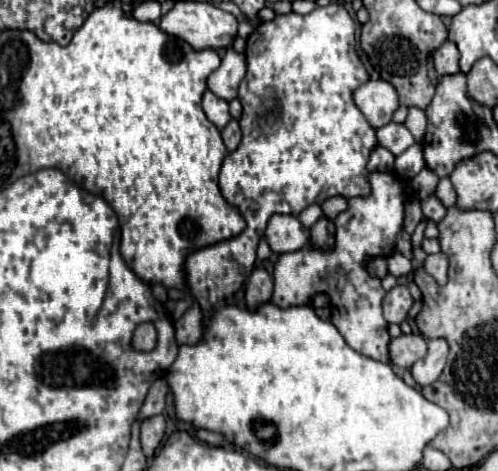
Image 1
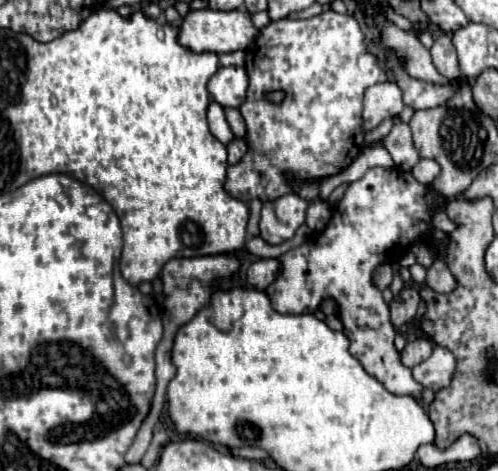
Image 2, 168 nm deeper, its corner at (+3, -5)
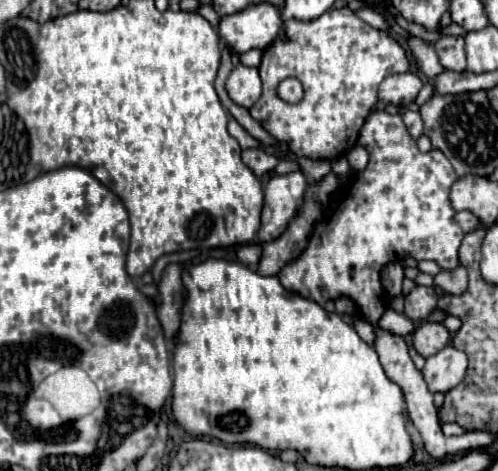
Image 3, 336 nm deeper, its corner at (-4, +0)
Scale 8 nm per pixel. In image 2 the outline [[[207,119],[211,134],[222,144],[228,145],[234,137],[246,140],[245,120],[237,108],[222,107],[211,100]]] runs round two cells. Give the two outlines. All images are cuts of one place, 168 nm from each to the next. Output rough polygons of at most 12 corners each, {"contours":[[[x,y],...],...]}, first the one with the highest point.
{"contours":[[[210,101],[207,112],[211,134],[222,144],[234,140],[224,107]],[[224,107],[234,137],[246,140],[246,124],[237,108]]]}

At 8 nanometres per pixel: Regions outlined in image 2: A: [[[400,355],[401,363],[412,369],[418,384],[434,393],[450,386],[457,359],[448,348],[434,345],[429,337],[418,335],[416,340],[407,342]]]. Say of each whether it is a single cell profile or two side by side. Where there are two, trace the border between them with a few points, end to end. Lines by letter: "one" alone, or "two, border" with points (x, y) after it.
A: two, border (434, 345), (432, 352), (411, 368)

